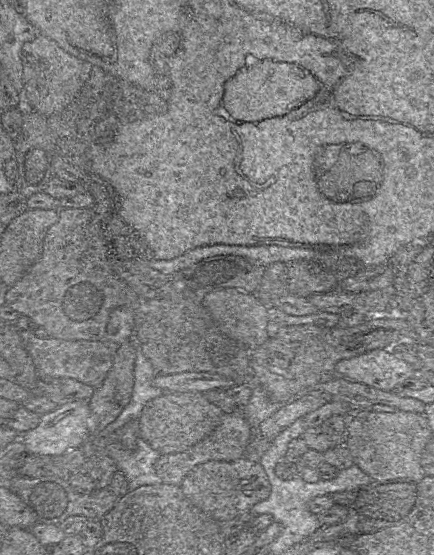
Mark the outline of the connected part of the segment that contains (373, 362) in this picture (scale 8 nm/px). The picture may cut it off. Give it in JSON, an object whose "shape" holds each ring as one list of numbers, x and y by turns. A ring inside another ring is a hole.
{"shape":[[374,349,340,360,335,374,382,391,396,391,414,374,414,369,389,349]]}

